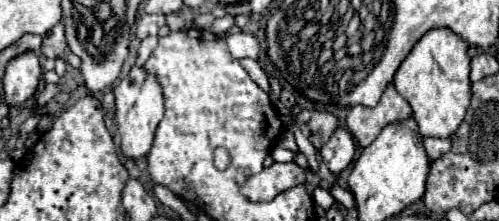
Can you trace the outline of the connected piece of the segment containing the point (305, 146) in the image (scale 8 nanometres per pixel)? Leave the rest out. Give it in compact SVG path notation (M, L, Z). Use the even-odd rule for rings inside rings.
M294 122L289 130L293 133L295 142L299 150L307 157L309 169L317 174L319 172L319 163L316 159L317 150L313 144L305 137L296 122Z

